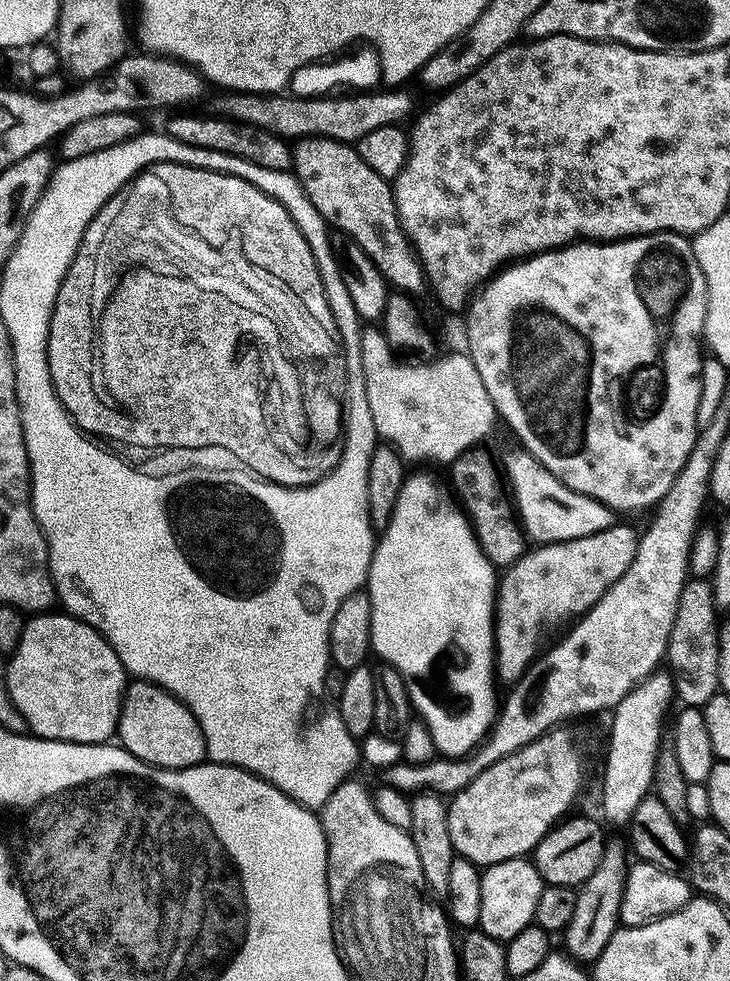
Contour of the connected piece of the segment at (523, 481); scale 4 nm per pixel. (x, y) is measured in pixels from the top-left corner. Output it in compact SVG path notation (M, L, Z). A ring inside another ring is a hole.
M516 450L506 458L506 468L512 486L514 508L525 535L539 545L561 544L593 537L615 527L616 514L605 504L589 496L570 490L560 479L554 478L532 455Z

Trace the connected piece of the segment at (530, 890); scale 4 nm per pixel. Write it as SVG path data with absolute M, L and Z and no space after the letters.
M521 858L495 864L492 868L483 869L482 872L482 918L480 919L479 931L485 932L490 938L501 942L512 941L524 930L534 924L538 902L542 899L546 885L531 859Z

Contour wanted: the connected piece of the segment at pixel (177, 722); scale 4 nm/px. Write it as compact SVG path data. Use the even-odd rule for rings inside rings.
M142 679L129 683L128 691L124 693L118 744L134 754L134 758L155 768L199 768L209 759L208 739L204 737L196 715L164 688Z

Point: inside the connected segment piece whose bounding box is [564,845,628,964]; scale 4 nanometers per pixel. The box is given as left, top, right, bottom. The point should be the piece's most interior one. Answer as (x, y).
(596, 918)

